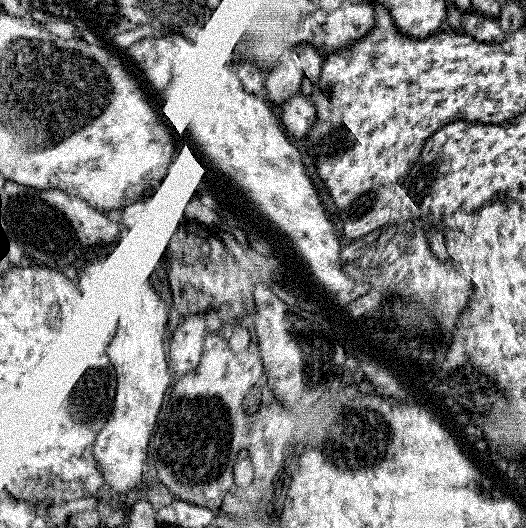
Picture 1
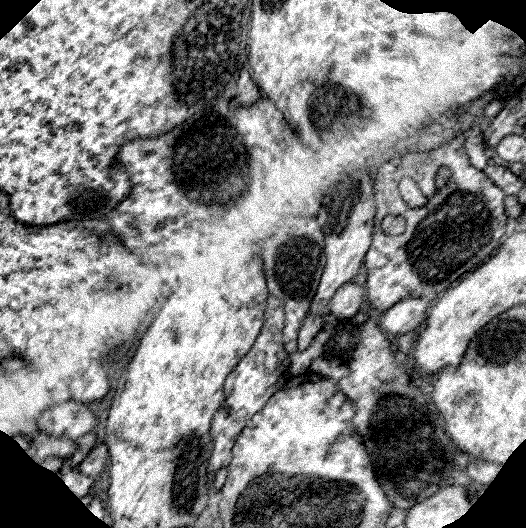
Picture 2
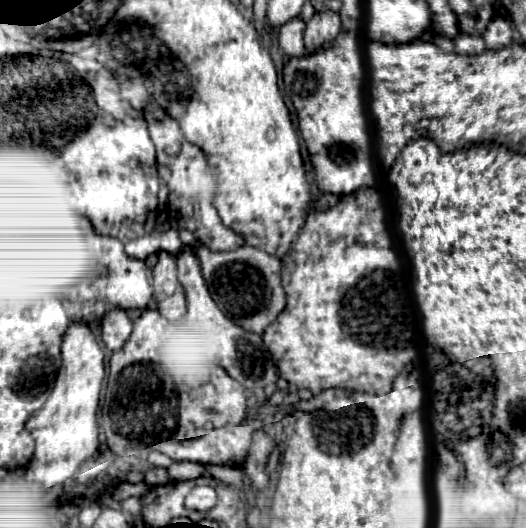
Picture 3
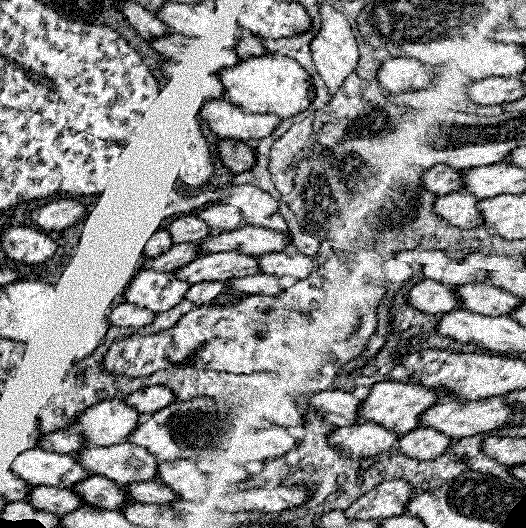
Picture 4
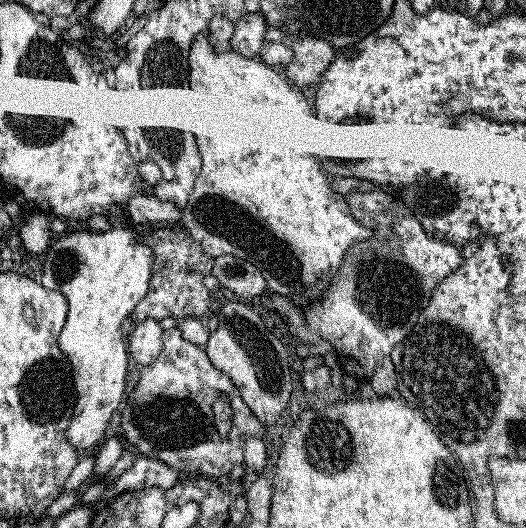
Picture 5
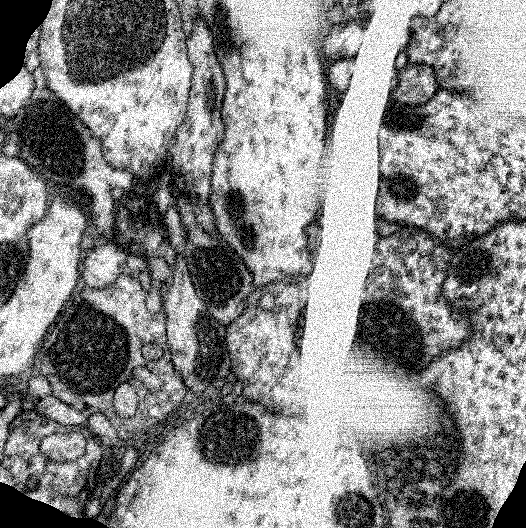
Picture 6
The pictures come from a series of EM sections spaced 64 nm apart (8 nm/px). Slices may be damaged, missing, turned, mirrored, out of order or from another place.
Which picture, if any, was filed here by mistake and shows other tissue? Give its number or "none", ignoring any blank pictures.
4

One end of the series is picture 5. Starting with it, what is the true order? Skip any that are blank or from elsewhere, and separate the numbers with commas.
5, 1, 6, 2, 3

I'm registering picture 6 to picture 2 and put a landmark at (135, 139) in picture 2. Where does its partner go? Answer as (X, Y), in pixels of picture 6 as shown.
(458, 344)

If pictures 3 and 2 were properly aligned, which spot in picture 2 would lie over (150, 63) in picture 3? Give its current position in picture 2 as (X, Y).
(191, 480)

